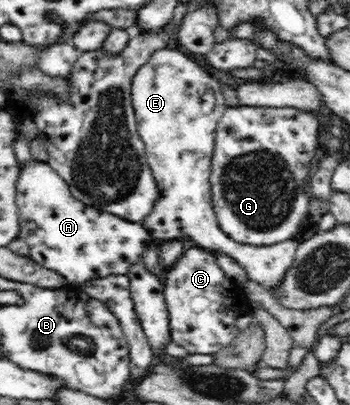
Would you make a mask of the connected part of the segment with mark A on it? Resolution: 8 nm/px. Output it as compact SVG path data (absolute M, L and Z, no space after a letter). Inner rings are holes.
M31 158L23 164L21 172L19 173L18 181L16 182L16 191L17 191L17 206L19 209L20 216L20 229L18 237L24 239L28 246L30 246L30 256L36 263L40 266L45 267L47 270L52 270L58 272L60 275L63 275L67 280L68 285L82 285L90 279L102 279L108 277L109 275L127 275L129 267L136 263L138 260L142 260L141 255L145 252L145 249L149 246L150 242L157 242L154 239L150 232L145 228L142 223L130 222L130 220L119 218L117 215L107 214L94 207L89 205L84 205L82 202L78 201L69 190L68 184L65 182L65 179L62 179L62 176L58 174L53 167L50 167L48 162L38 162Z

